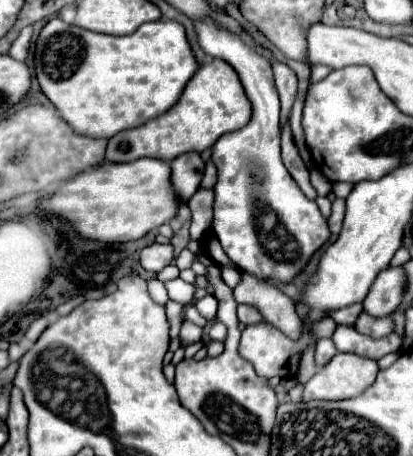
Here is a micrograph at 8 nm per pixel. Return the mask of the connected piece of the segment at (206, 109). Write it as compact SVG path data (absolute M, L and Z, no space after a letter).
M213 59L207 65L201 65L193 79L187 83L181 99L171 111L135 127L117 133L109 139L107 159L113 163L127 163L141 157L155 157L163 161L173 161L175 157L189 151L205 151L213 147L215 141L231 131L245 127L251 119L251 103L239 83L239 75L229 63Z

